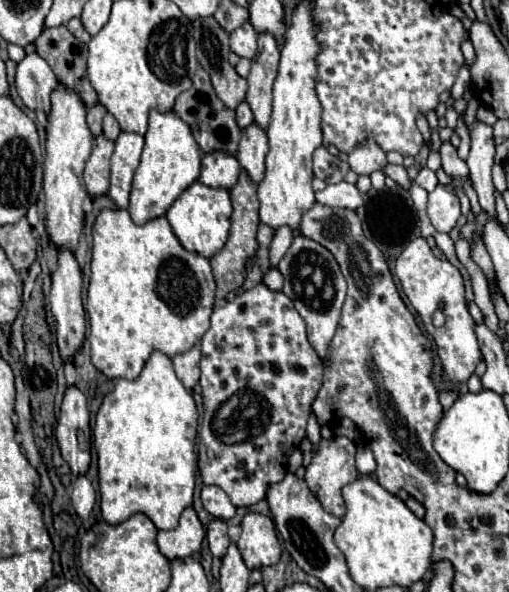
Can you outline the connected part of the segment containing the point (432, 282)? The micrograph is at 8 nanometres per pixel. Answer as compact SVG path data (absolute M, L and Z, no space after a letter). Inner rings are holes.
M423 237L415 239L405 247L405 251L397 257L395 273L403 285L403 291L407 299L411 301L413 309L419 313L425 329L433 335L437 345L437 355L443 365L441 379L447 383L467 383L469 377L475 373L477 363L481 361L481 349L475 337L475 321L471 319L467 307L465 307L465 287L463 277L457 267L453 267L449 261L435 259L431 253L431 247ZM441 309L447 323L443 327L435 327L431 317L433 313Z

